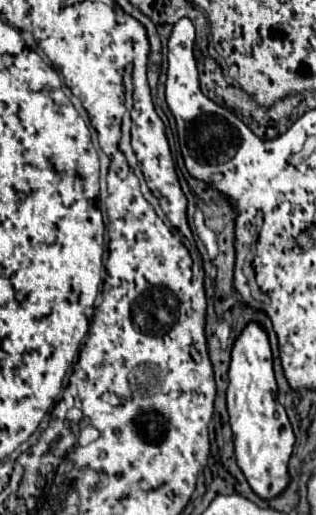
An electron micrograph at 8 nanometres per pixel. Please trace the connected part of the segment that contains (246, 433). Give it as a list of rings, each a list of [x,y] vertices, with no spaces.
[[[249,323],[231,349],[227,395],[237,465],[261,499],[275,499],[289,487],[291,481],[287,465],[293,455],[295,435],[285,409],[277,401],[277,381],[273,375],[269,337],[257,323]]]

